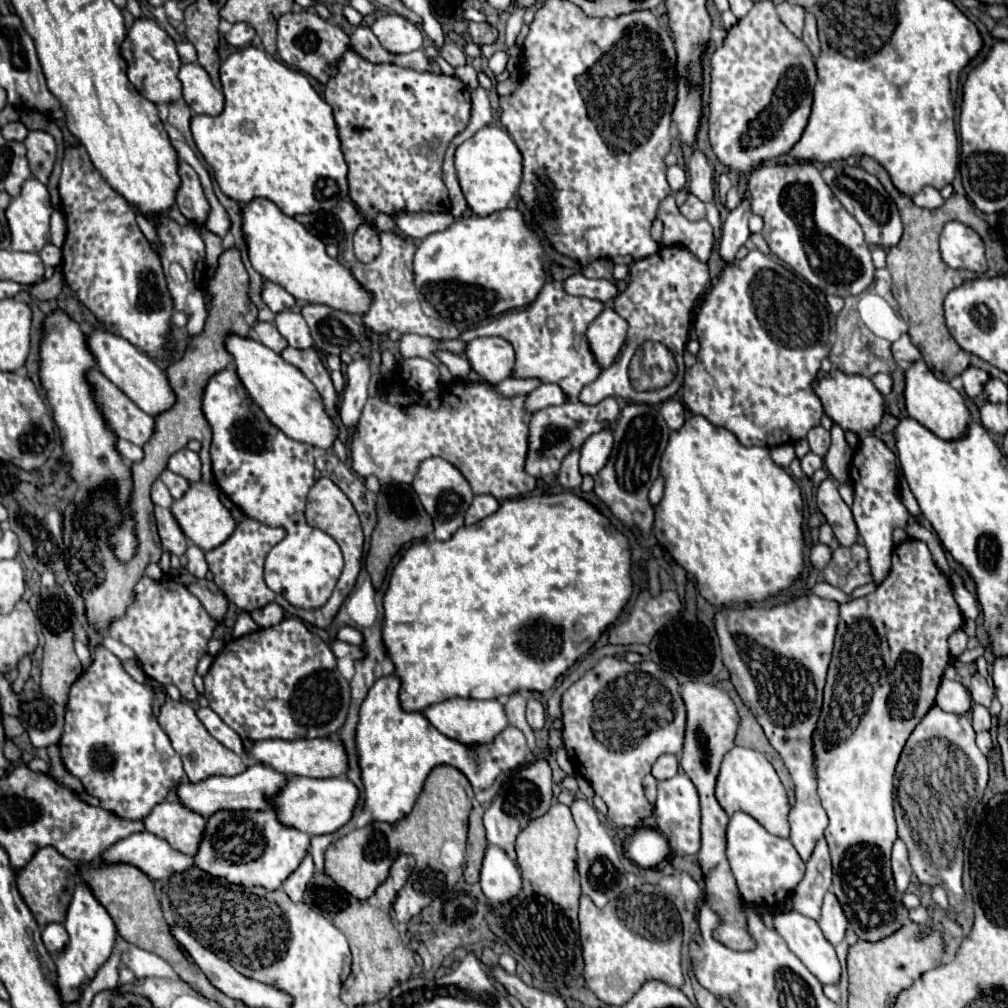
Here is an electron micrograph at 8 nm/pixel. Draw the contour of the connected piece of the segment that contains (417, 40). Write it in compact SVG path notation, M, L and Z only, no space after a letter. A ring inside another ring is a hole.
M398 14L380 16L374 22L372 32L390 54L408 54L412 50L420 50L424 42L422 30Z

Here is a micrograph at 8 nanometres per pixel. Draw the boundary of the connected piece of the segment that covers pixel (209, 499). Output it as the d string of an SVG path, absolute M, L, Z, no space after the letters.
M194 482L188 492L176 500L172 504L172 514L176 516L180 528L184 530L184 534L202 550L214 550L216 546L220 546L222 542L226 542L230 538L230 534L236 528L236 522L230 514L230 510L220 502L220 492L216 486L212 484L202 484L202 482Z

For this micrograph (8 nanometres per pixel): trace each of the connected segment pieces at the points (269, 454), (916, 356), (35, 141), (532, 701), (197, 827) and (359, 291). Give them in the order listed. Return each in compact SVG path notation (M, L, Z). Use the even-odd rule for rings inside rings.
M228 366L210 378L204 390L202 410L214 432L210 454L218 488L248 518L286 530L285 538L265 559L266 586L282 594L292 606L304 610L324 606L342 574L344 560L336 540L326 532L308 526L304 518L306 494L314 484L314 448L288 438L264 418L264 412L252 402L234 366Z
M906 334L892 344L892 352L894 352L894 356L896 356L898 360L904 360L904 362L908 362L908 364L918 362L918 360L922 358L922 354L914 348L914 344L910 342L910 338L908 338Z
M32 130L28 138L24 140L28 148L28 160L30 160L30 170L36 180L42 184L48 184L48 176L52 172L54 160L56 160L56 142L48 132L42 130Z
M530 696L530 698L528 698L526 718L528 718L528 724L530 724L534 730L544 728L544 722L546 722L546 708L544 708L544 706L542 706L542 702L540 702L540 700L536 700L534 696Z
M180 802L156 804L142 822L148 832L164 838L172 848L188 856L196 854L206 826L206 820L200 814L190 812Z
M256 198L242 210L244 234L248 242L248 256L256 272L266 280L280 284L296 300L308 304L326 304L334 310L348 314L366 314L372 304L372 294L356 282L352 272L342 266L336 258L328 256L326 244L308 232L306 226L286 216L274 202L266 198Z

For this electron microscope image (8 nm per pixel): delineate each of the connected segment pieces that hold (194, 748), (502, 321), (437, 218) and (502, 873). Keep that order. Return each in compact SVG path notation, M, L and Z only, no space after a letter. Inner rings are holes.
M166 700L166 704L162 706L162 712L158 716L158 724L168 734L174 750L180 754L190 782L202 782L210 776L236 776L246 770L246 762L236 752L228 750L224 744L220 744L216 738L212 738L212 734L208 734L208 730L196 718L196 712L190 704L182 702L182 700L178 700L178 702Z
M550 280L542 288L538 300L534 304L530 304L528 308L524 308L520 312L510 312L506 316L500 316L486 326L464 332L462 336L464 338L500 336L500 338L508 340L516 350L514 378L540 378L542 382L554 382L554 384L560 384L560 388L570 398L578 398L580 390L586 384L594 382L598 378L598 374L602 372L602 368L598 366L598 362L596 362L596 358L590 350L588 338L586 338L586 330L588 330L590 322L602 310L604 310L604 302L564 294L562 280L558 280L558 282ZM548 316L556 318L556 322L558 322L556 332L550 332L546 328Z
M400 212L392 220L410 238L426 238L432 232L446 230L452 222L452 214L432 214L432 212Z
M490 844L486 850L480 872L480 886L492 906L502 906L504 902L510 902L516 894L520 894L520 872L506 856L506 852L498 846Z

